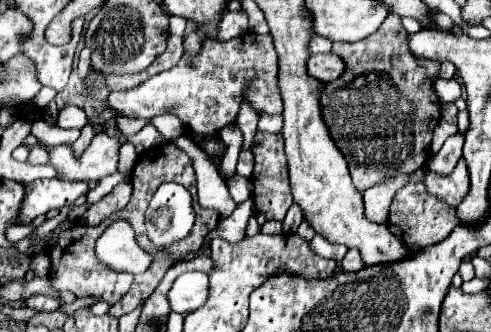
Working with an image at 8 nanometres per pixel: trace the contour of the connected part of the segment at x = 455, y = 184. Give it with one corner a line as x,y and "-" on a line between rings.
459,160
449,176
441,176
429,170
423,176
423,184
431,196
441,198
449,206
459,206
469,192
469,172
465,160

